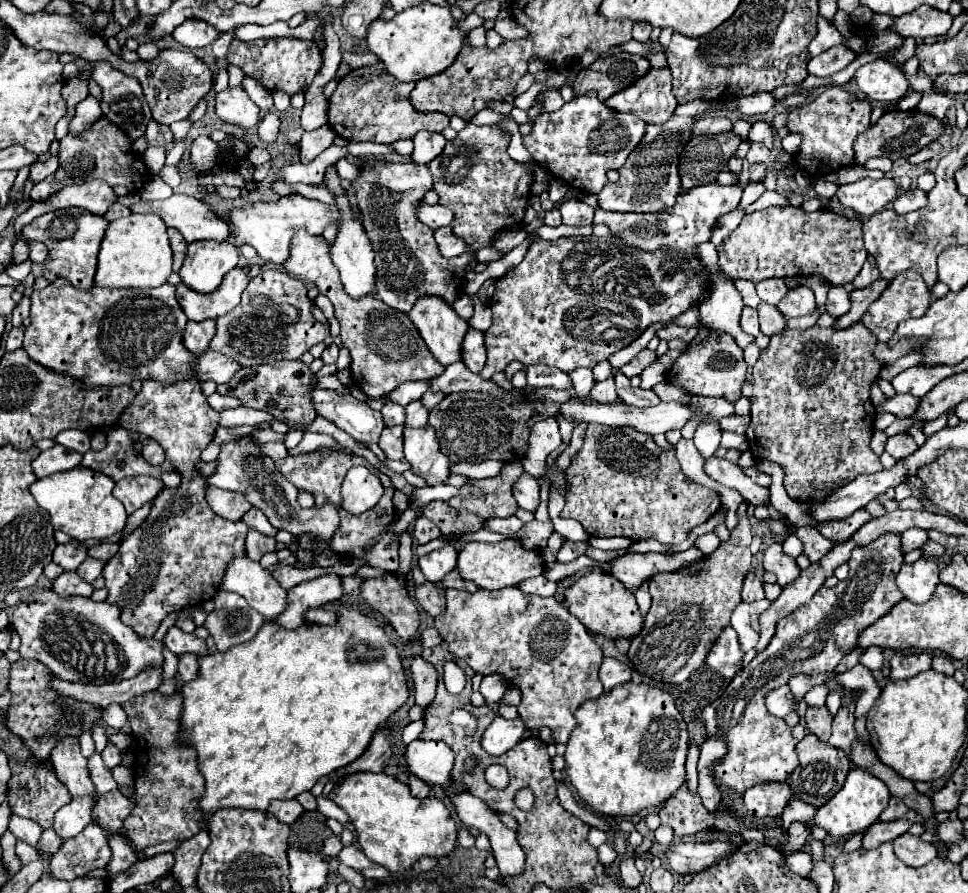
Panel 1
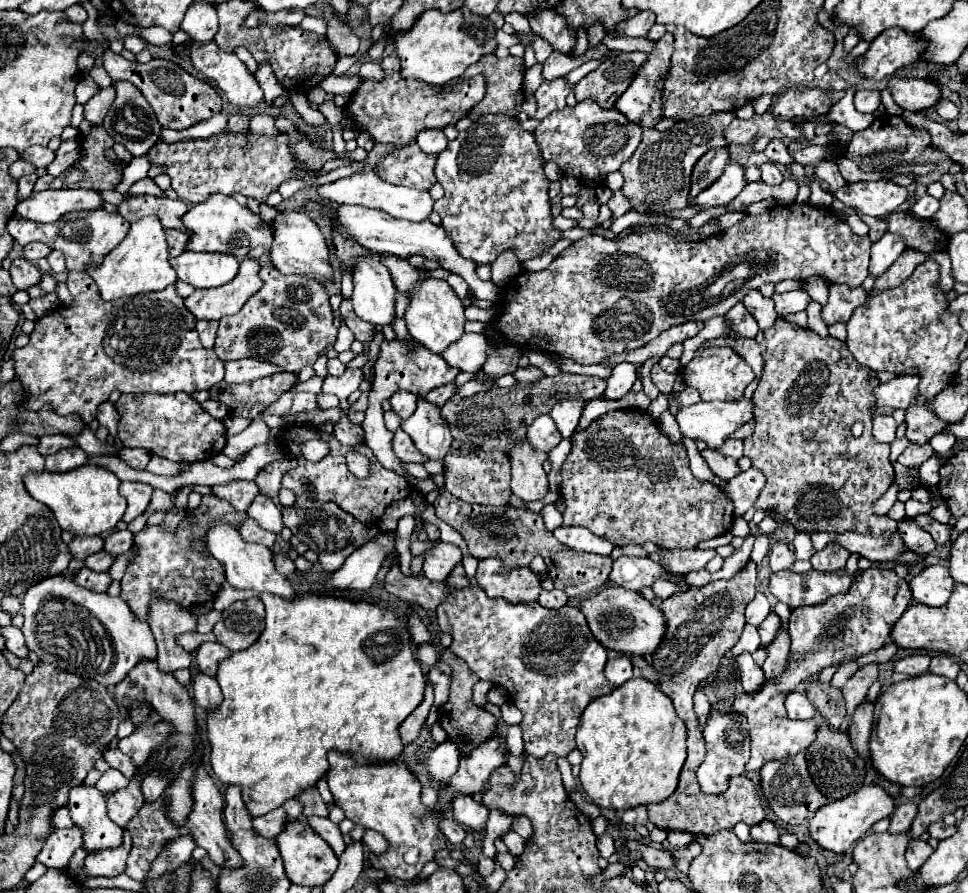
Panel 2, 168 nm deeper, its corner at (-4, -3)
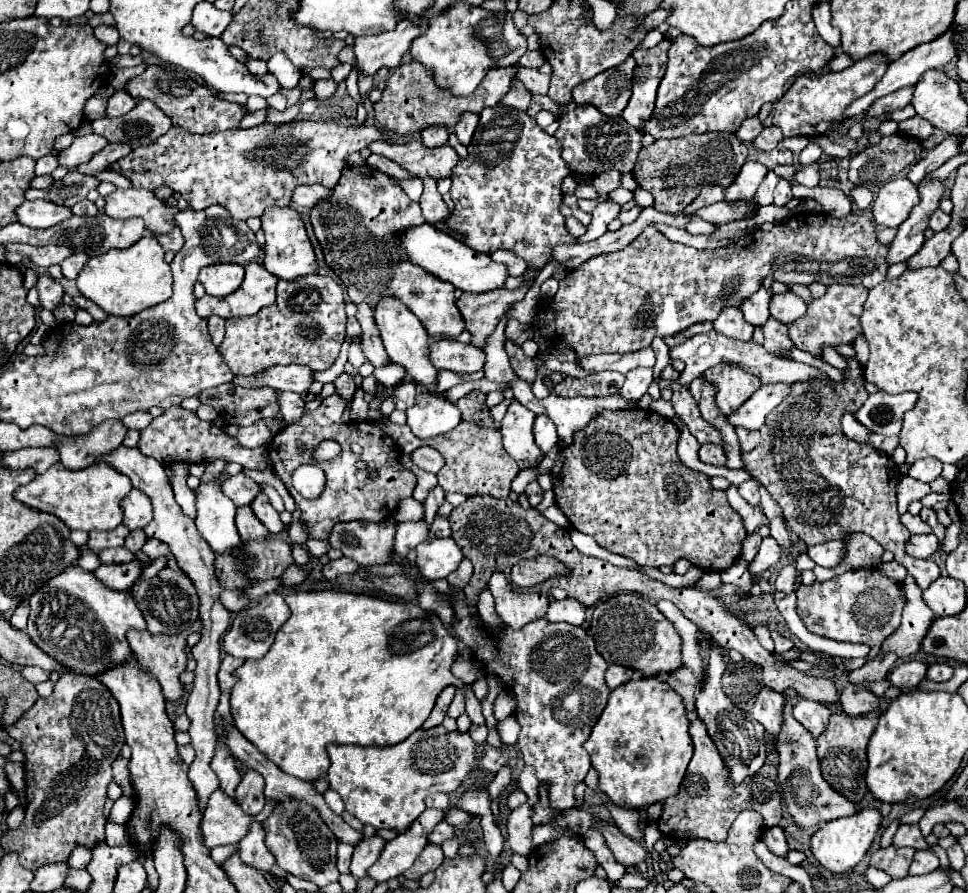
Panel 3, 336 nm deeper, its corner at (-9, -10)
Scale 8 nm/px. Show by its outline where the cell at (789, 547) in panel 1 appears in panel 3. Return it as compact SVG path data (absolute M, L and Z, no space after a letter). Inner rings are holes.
M846 536L840 540L830 540L826 544L818 544L818 546L808 548L808 556L818 566L826 566L826 568L838 566L838 562L842 562L844 554L846 554ZM838 544L840 544L840 548L838 548Z

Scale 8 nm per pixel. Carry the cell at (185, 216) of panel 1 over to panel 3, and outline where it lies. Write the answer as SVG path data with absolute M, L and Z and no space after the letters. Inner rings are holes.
M120 190L104 196L106 200L106 214L112 218L132 218L140 216L146 222L146 228L152 234L166 234L174 228L174 216L178 208L168 208L162 204L162 200L156 198L150 190Z

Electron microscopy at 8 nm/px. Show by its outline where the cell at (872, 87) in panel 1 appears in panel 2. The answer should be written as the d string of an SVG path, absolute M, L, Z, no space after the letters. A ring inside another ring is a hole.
M893 77L889 81L889 91L893 101L903 111L919 111L937 105L939 101L939 87L927 79L915 77Z

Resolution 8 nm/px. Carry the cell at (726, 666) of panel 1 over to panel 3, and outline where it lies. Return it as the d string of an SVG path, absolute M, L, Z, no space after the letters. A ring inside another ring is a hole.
M764 688L754 704L752 716L766 728L766 734L774 736L774 742L778 738L778 730L782 730L782 710L784 710L786 698L778 692L772 692Z

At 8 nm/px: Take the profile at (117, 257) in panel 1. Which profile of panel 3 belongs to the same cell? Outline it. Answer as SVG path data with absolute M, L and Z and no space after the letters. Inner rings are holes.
M146 234L130 248L110 250L90 258L78 274L76 286L84 298L98 304L106 314L130 318L172 296L172 270L170 264L164 262L164 250L158 240Z

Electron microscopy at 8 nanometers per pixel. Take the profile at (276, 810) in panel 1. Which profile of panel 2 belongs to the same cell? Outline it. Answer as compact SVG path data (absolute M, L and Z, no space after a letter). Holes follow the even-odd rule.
M283 807L267 813L267 815L261 815L261 817L255 817L253 819L253 827L259 835L265 835L265 837L275 837L279 835L283 829L285 829L285 823L289 823L289 817L285 813Z

